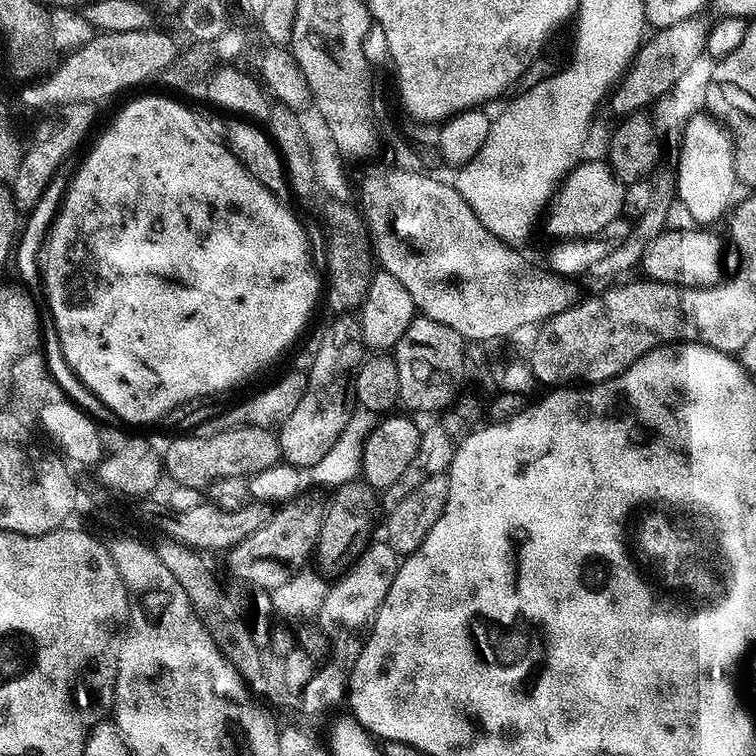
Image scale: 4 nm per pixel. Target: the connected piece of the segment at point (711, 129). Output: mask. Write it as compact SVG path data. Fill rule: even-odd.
M704 110L697 112L696 115L685 121L678 137L680 140L680 157L677 164L677 197L679 203L684 203L684 208L688 211L689 218L692 219L689 221L700 226L712 226L715 220L720 220L723 216L725 219L726 213L734 204L732 195L735 194L736 188L738 189L731 137L716 117Z

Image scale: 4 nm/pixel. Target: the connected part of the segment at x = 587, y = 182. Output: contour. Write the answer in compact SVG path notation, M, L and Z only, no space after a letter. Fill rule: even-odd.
M603 159L600 160L592 160L587 164L587 162L581 162L576 165L575 168L572 169L571 172L568 173L567 176L564 177L561 185L556 190L555 196L552 197L550 201L550 207L546 212L546 220L548 216L548 228L553 232L553 237L556 238L590 238L595 234L603 233L604 228L606 226L610 226L610 222L614 222L615 220L621 219L622 213L624 212L624 189L625 185L621 184L619 180L616 179L615 172L612 171L611 167Z

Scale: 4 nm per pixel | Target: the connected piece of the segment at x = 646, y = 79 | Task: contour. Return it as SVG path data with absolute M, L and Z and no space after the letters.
M701 14L682 18L682 22L674 22L674 26L657 28L643 41L638 48L631 65L623 73L622 79L615 85L611 93L612 108L619 114L631 114L655 105L661 97L667 96L674 86L673 81L687 68L688 61L696 56L702 43L706 43L710 20Z

